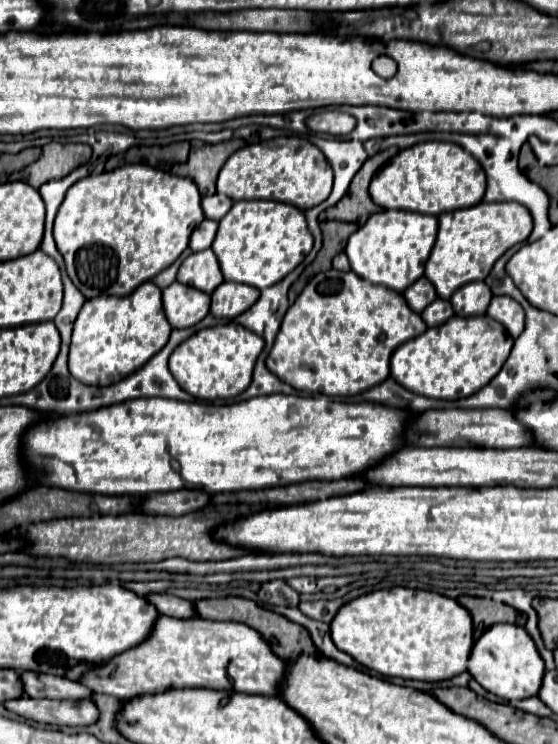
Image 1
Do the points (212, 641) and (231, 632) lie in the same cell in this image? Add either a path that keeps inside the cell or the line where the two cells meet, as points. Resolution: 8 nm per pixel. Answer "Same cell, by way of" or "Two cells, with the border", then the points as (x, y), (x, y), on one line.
Same cell, by way of (220, 632)

